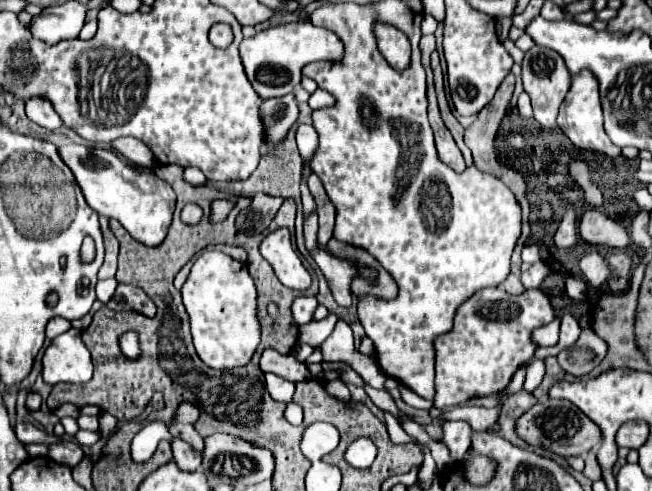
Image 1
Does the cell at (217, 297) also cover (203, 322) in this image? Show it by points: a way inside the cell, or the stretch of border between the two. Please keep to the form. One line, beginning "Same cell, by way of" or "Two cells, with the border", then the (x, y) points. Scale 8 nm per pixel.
Same cell, by way of (199, 305)

